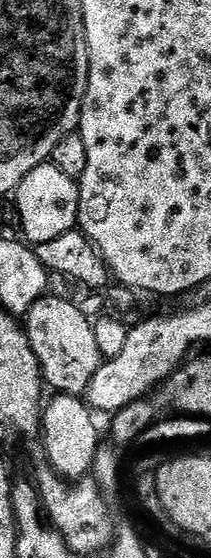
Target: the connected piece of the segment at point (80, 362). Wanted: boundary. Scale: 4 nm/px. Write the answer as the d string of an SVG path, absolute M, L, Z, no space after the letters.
M47 293L37 299L25 315L24 330L42 370L43 384L59 395L85 396L96 369L100 369L104 362L96 349L96 333L91 316L86 316L72 300Z

